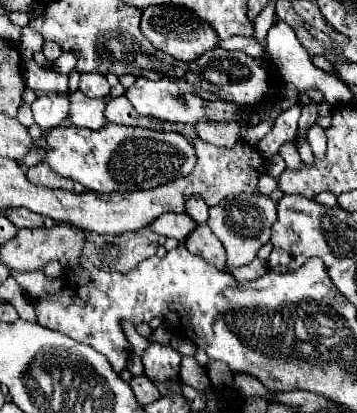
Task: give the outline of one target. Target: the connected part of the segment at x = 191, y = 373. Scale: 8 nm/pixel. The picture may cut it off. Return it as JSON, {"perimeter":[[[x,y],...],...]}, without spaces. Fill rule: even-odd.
{"perimeter":[[[182,358],[182,368],[180,368],[180,380],[194,388],[200,390],[200,386],[210,386],[210,380],[206,376],[206,370],[198,366],[194,358]]]}

